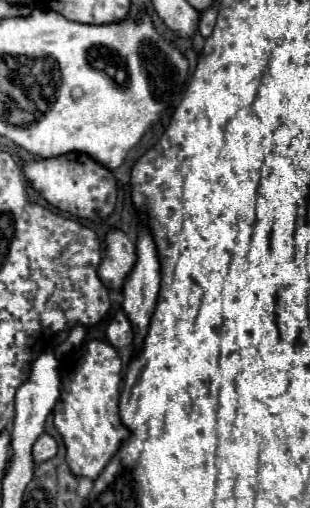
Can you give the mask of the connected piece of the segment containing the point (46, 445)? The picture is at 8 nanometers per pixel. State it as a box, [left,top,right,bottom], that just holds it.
[32,433,58,463]

